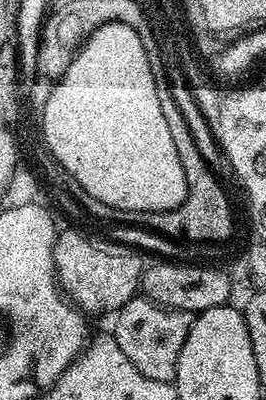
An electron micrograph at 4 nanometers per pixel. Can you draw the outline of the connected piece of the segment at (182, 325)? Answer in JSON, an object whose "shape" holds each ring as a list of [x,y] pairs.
{"shape":[[[137,295],[114,314],[113,335],[117,339],[117,347],[125,351],[129,363],[133,363],[133,367],[137,367],[141,375],[158,381],[174,382],[177,359],[181,355],[181,347],[185,347],[192,320],[192,314],[183,313],[179,309],[163,309],[160,305],[148,301],[146,297]]]}

